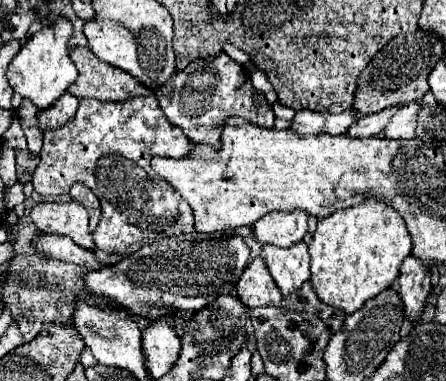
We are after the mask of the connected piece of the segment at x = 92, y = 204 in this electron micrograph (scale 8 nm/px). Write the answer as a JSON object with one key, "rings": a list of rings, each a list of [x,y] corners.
{"rings":[[[76,182],[70,188],[70,196],[72,196],[72,200],[80,202],[88,210],[88,214],[90,214],[90,230],[94,232],[96,226],[98,226],[98,220],[100,220],[100,202],[98,202],[98,198],[90,192],[90,188],[86,184],[80,184],[80,182]]]}

